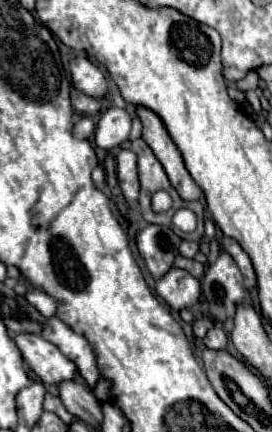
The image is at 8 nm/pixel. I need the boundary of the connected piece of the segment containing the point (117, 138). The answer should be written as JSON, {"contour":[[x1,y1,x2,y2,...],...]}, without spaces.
{"contour":[[110,107,98,121,96,127,96,145,100,149,116,149,124,141,128,141,130,135,130,115,124,109]]}

